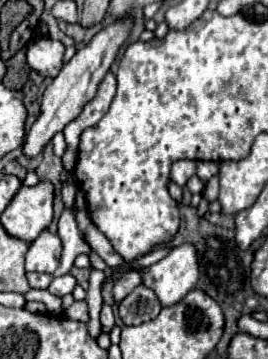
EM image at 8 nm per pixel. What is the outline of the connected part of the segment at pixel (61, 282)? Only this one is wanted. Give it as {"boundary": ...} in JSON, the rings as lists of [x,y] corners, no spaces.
{"boundary":[[[60,275],[60,277],[54,277],[54,281],[50,283],[50,287],[48,287],[48,291],[52,293],[52,295],[56,295],[56,297],[64,297],[64,295],[68,295],[68,293],[72,293],[72,289],[76,287],[76,279],[72,277],[72,275]]]}

